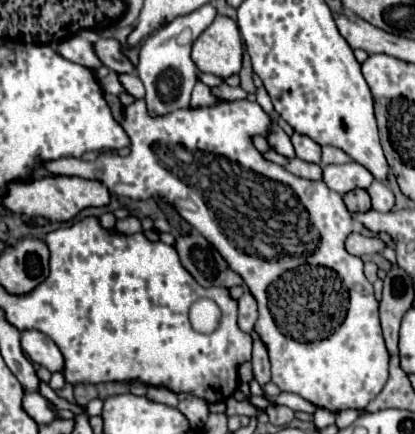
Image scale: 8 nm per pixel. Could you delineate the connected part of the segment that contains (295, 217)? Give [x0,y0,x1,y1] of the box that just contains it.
[44,99,390,413]

